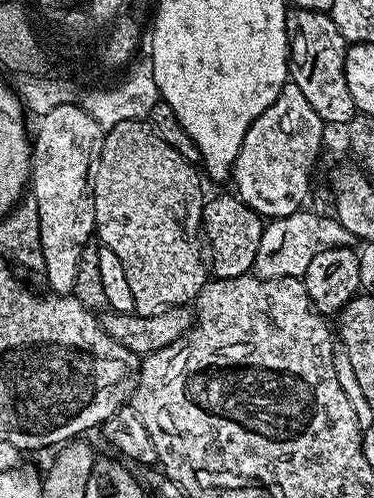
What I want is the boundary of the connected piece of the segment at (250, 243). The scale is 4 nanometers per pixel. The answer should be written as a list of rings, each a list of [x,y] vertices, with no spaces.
[[[235,194],[216,195],[204,204],[202,235],[210,252],[210,271],[215,278],[229,279],[249,274],[255,265],[255,254],[262,239],[265,220]]]

